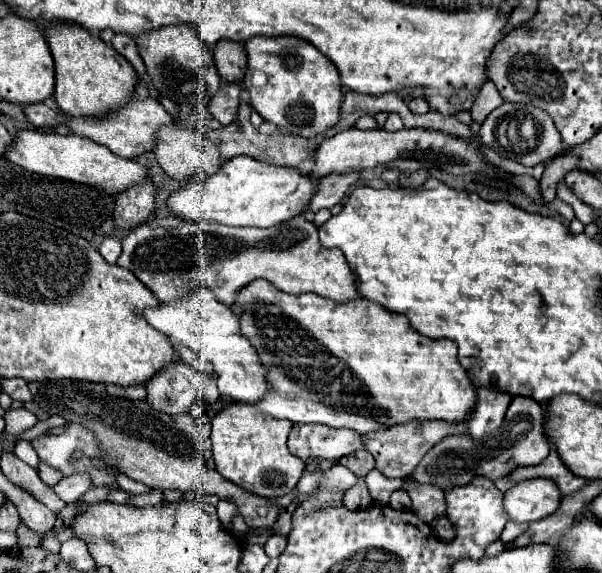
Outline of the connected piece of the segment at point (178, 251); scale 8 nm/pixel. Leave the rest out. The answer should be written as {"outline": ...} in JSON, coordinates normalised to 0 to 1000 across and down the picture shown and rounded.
{"outline":[[[492,375],[472,389],[462,389],[458,396],[445,396],[445,400],[375,396],[375,393],[339,389],[339,386],[312,389],[299,379],[256,382],[249,389],[226,396],[203,417],[203,445],[196,449],[196,462],[219,473],[269,529],[282,525],[282,511],[306,515],[319,501],[349,501],[369,529],[382,532],[389,525],[395,504],[402,504],[409,494],[432,487],[432,483],[445,487],[449,494],[458,494],[458,501],[475,511],[518,508],[518,511],[545,518],[558,529],[571,529],[571,525],[595,518],[591,501],[588,501],[588,480],[585,480],[568,438],[535,431],[528,421],[525,393],[508,386],[505,375]]]}

